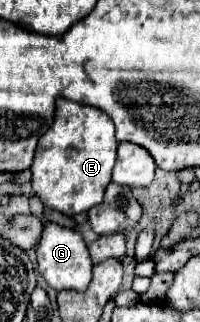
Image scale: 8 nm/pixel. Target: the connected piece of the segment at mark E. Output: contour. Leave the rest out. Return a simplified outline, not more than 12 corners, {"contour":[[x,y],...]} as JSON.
{"contour":[[60,98],[30,168],[34,194],[66,216],[102,202],[114,124]]}

